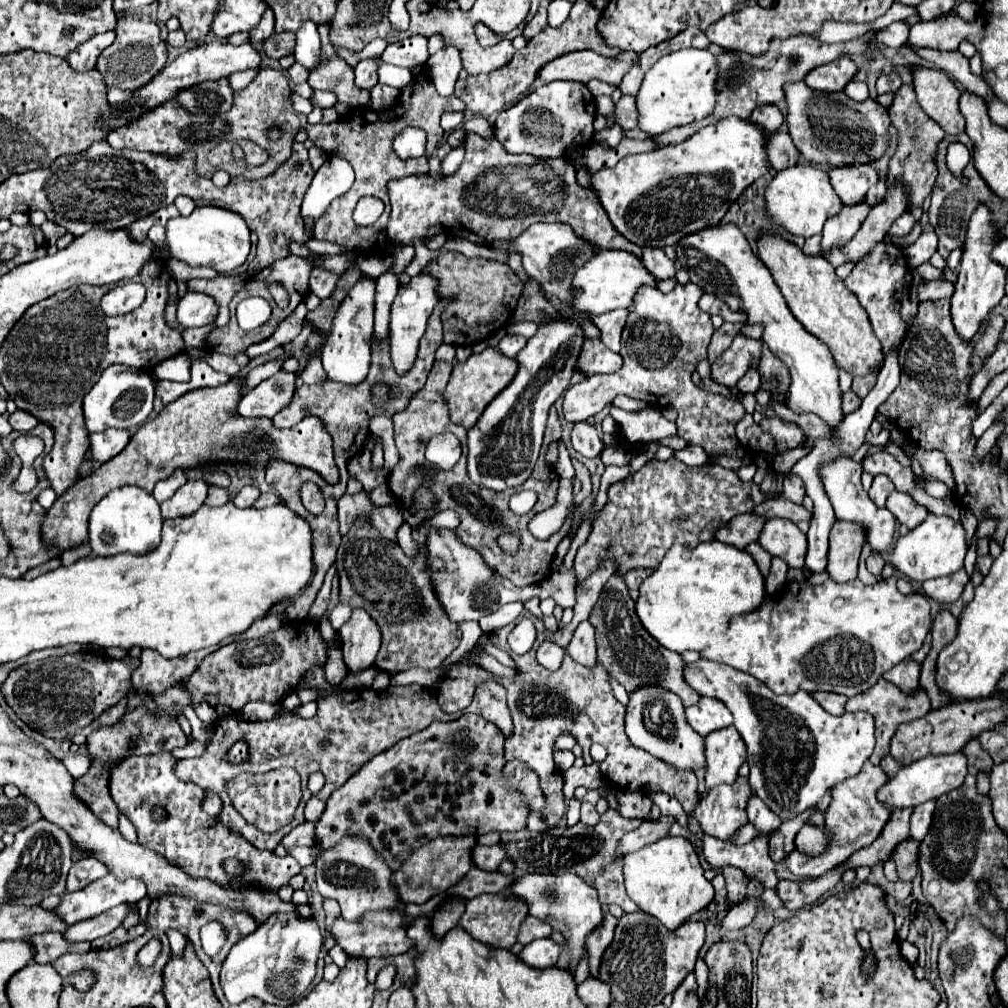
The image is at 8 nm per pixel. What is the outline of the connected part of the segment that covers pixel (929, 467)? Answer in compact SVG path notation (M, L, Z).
M918 447L916 453L914 453L914 457L920 459L922 471L924 471L926 477L932 477L932 479L946 483L951 490L955 489L953 473L951 468L948 467L943 451L922 451L922 449Z

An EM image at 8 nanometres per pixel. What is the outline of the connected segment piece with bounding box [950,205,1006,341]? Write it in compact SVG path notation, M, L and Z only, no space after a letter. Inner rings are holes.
M980 205L970 219L970 227L968 227L966 243L964 243L962 265L960 265L958 281L954 285L954 295L950 299L952 323L962 341L970 341L978 333L982 321L1004 297L1006 269L1002 269L1002 265L998 265L990 259L990 249L996 245L994 235L996 235L996 229L992 229L992 225L990 225L990 211L986 205Z

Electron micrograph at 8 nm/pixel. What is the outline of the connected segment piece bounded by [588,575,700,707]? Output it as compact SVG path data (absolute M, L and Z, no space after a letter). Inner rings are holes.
M612 575L606 585L602 587L602 593L590 613L588 619L596 629L596 645L598 645L598 663L604 665L604 669L616 677L620 685L626 687L628 693L638 689L640 685L662 685L676 693L684 707L694 705L700 695L694 693L684 681L684 661L678 653L664 649L658 641L654 641L648 631L638 621L638 615L634 611L634 601L628 595L628 587L620 575Z

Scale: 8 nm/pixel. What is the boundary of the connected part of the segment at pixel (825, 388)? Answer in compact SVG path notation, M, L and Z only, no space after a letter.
M718 225L692 235L686 235L678 247L678 265L688 271L690 281L700 285L706 293L720 297L732 311L746 311L748 323L762 323L762 341L780 357L790 369L790 399L788 409L798 413L814 413L828 427L836 427L842 419L842 391L838 383L838 365L830 349L810 335L790 313L778 285L774 283L766 265L754 255L750 243L736 225Z

